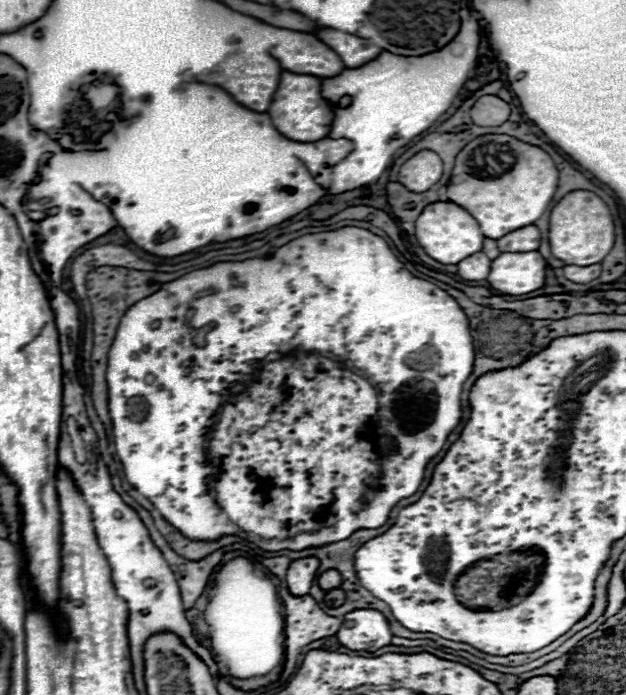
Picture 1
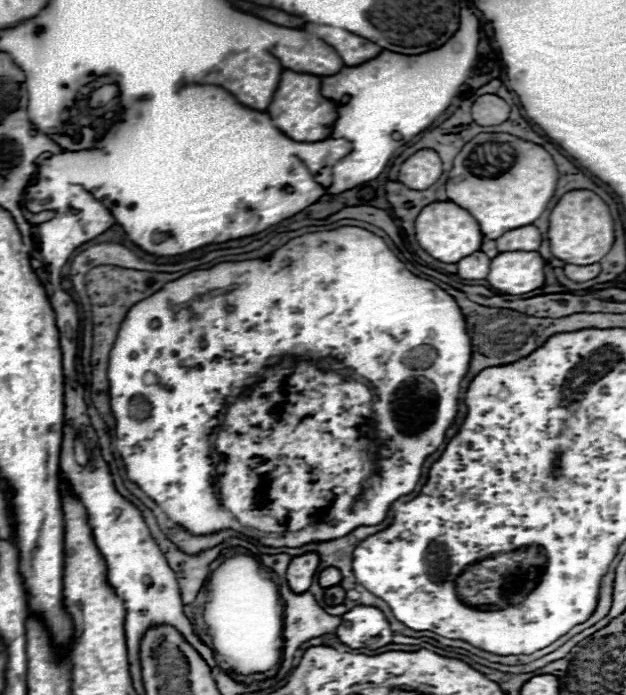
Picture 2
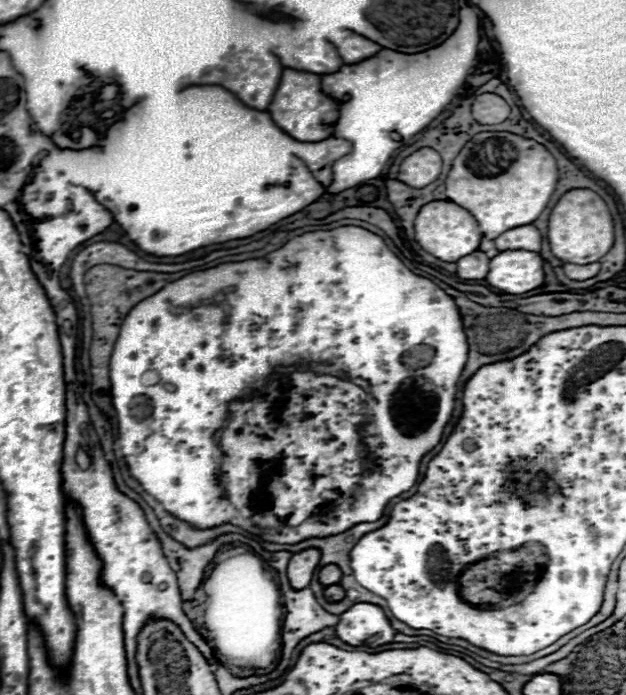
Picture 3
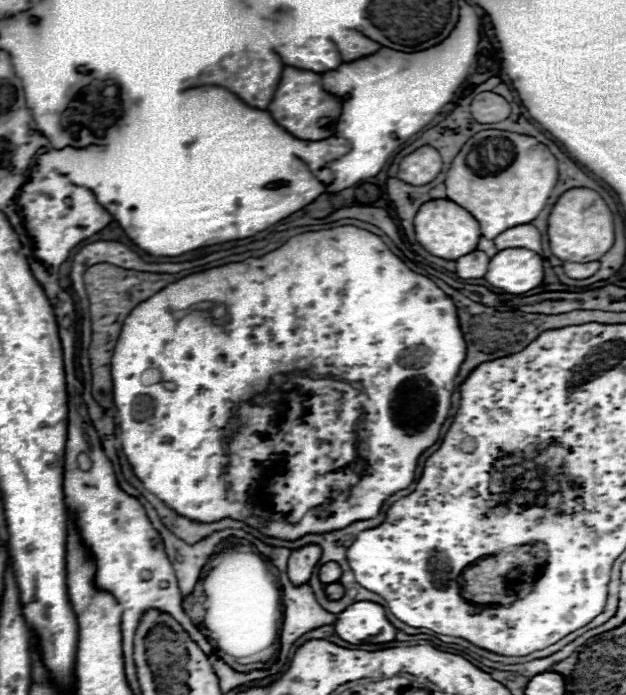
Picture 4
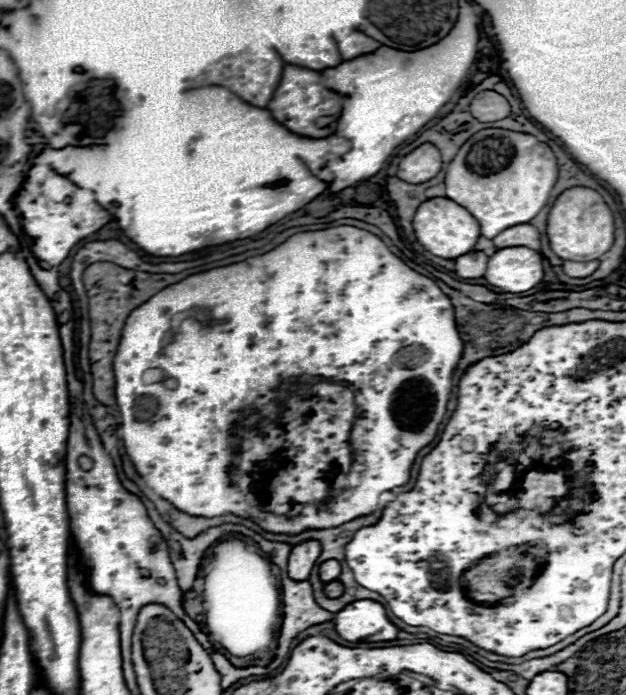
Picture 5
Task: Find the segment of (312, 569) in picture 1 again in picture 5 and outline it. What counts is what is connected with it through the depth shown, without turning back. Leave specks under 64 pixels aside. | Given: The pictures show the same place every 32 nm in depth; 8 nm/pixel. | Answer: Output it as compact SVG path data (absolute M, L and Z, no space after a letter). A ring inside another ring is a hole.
M306 540L296 546L292 546L288 556L288 576L292 580L308 580L312 566L316 564L316 558L320 556L322 548L318 540Z

